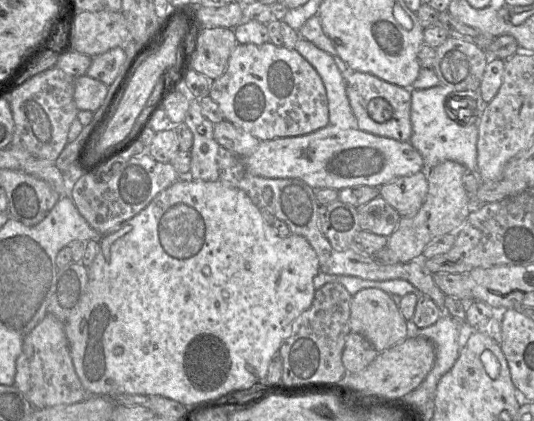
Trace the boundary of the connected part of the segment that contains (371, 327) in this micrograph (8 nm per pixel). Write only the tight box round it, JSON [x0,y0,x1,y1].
[350,288,409,353]

